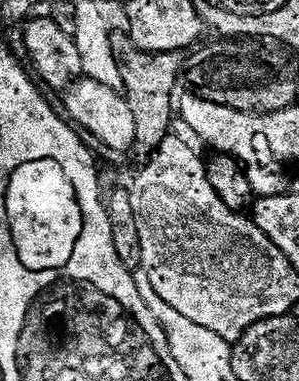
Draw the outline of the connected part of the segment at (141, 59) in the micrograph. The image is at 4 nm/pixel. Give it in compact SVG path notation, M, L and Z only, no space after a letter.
M119 42L116 47L118 68L122 74L124 98L132 109L132 118L136 121L136 137L134 147L142 154L149 157L156 148L171 134L170 118L176 115L176 94L174 86L179 86L180 76L184 71L184 55L180 51L166 51L156 55L149 51L140 51L129 42Z

